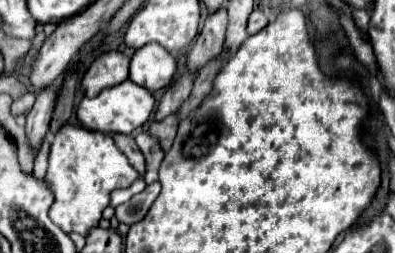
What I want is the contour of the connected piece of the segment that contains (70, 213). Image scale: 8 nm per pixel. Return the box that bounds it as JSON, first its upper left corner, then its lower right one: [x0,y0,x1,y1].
[45,125,137,235]

